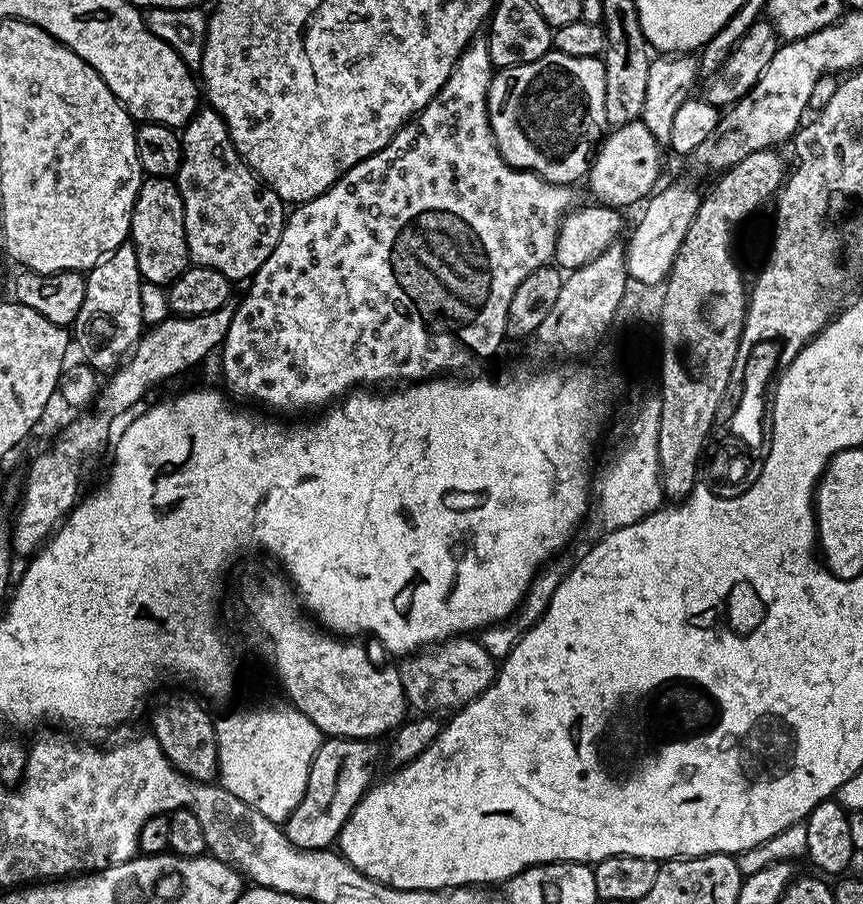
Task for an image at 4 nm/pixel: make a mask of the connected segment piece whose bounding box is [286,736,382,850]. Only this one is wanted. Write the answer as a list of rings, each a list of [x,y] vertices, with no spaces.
[[[333,736],[321,743],[310,766],[306,794],[302,794],[302,802],[298,802],[286,821],[288,841],[295,848],[324,850],[339,841],[342,826],[373,783],[372,767],[382,756],[381,745],[379,748],[376,744],[379,743],[375,739],[355,740],[345,736]]]

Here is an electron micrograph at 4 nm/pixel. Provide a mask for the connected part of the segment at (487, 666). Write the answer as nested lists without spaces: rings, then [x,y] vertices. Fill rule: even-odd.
[[[461,634],[403,657],[398,667],[409,709],[417,708],[420,714],[441,714],[447,708],[459,710],[478,699],[496,680],[498,660],[485,650],[479,639]]]

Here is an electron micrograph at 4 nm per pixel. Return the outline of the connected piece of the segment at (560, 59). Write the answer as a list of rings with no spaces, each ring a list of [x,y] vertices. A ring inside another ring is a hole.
[[[550,50],[534,62],[501,68],[488,87],[488,125],[502,158],[512,168],[541,176],[549,185],[583,181],[589,163],[609,127],[605,109],[606,74],[600,58],[570,58]]]

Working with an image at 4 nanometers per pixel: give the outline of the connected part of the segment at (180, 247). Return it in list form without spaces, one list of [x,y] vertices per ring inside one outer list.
[[[150,175],[141,179],[132,211],[130,243],[138,254],[138,270],[147,283],[167,286],[189,268],[184,207],[175,179]]]

